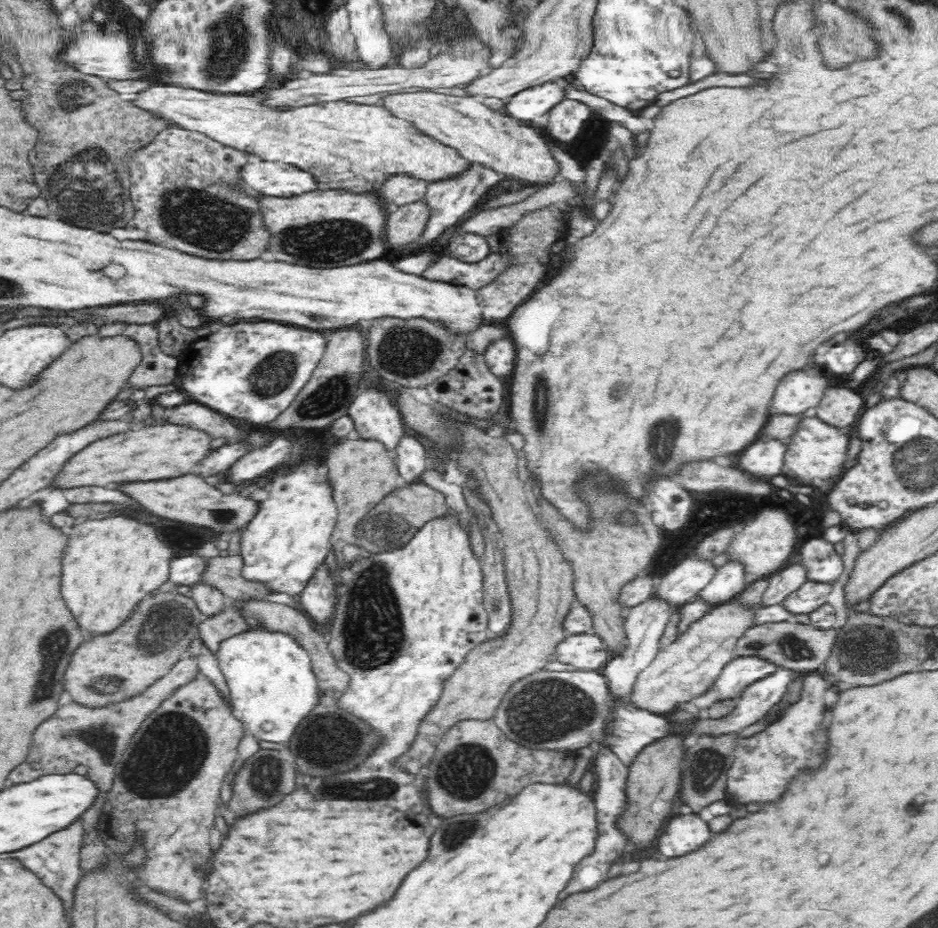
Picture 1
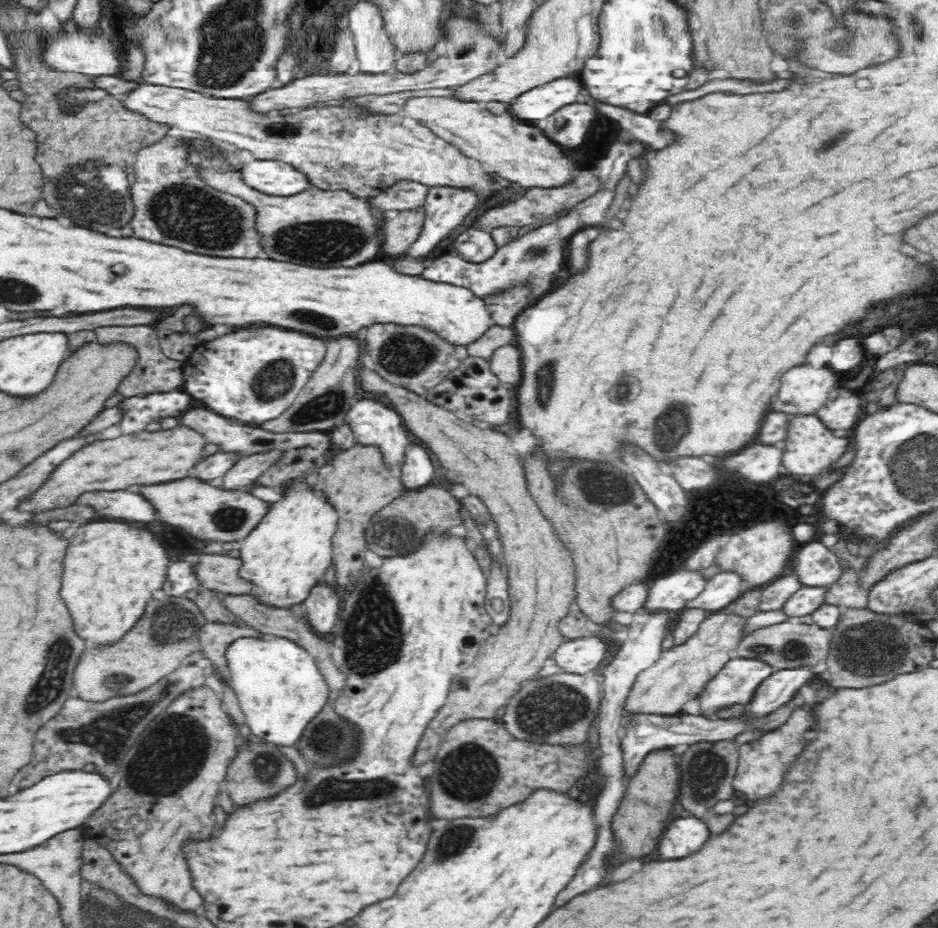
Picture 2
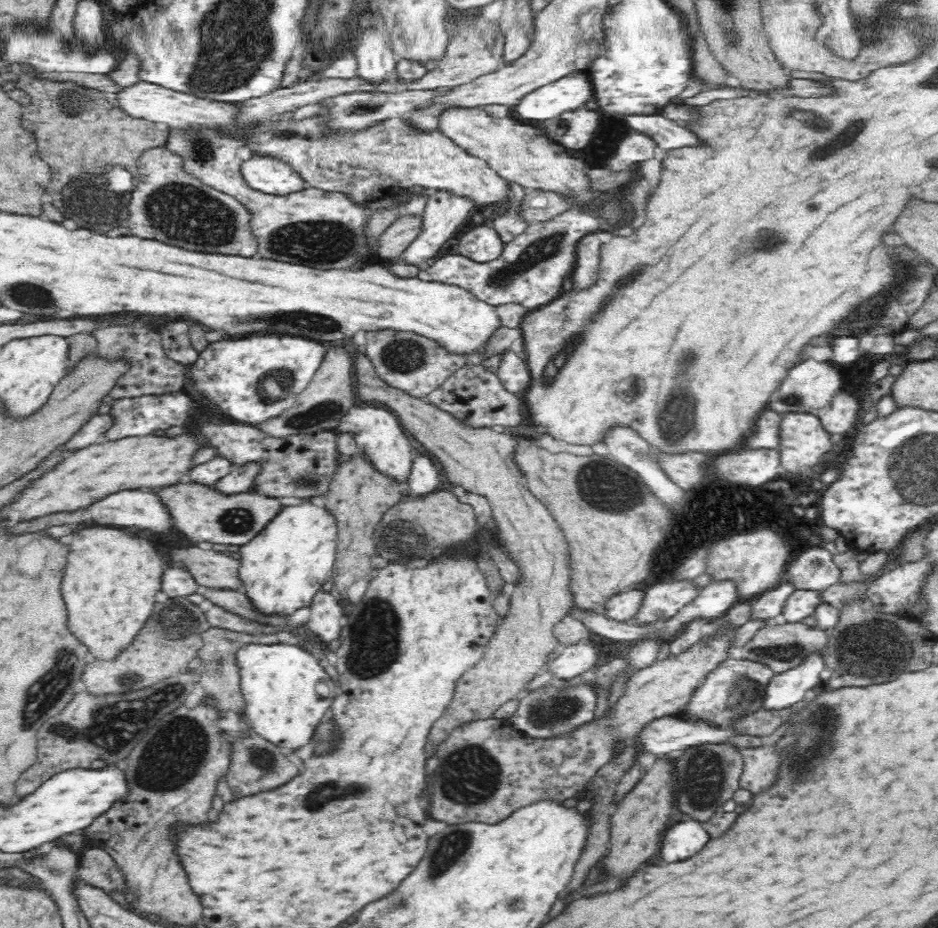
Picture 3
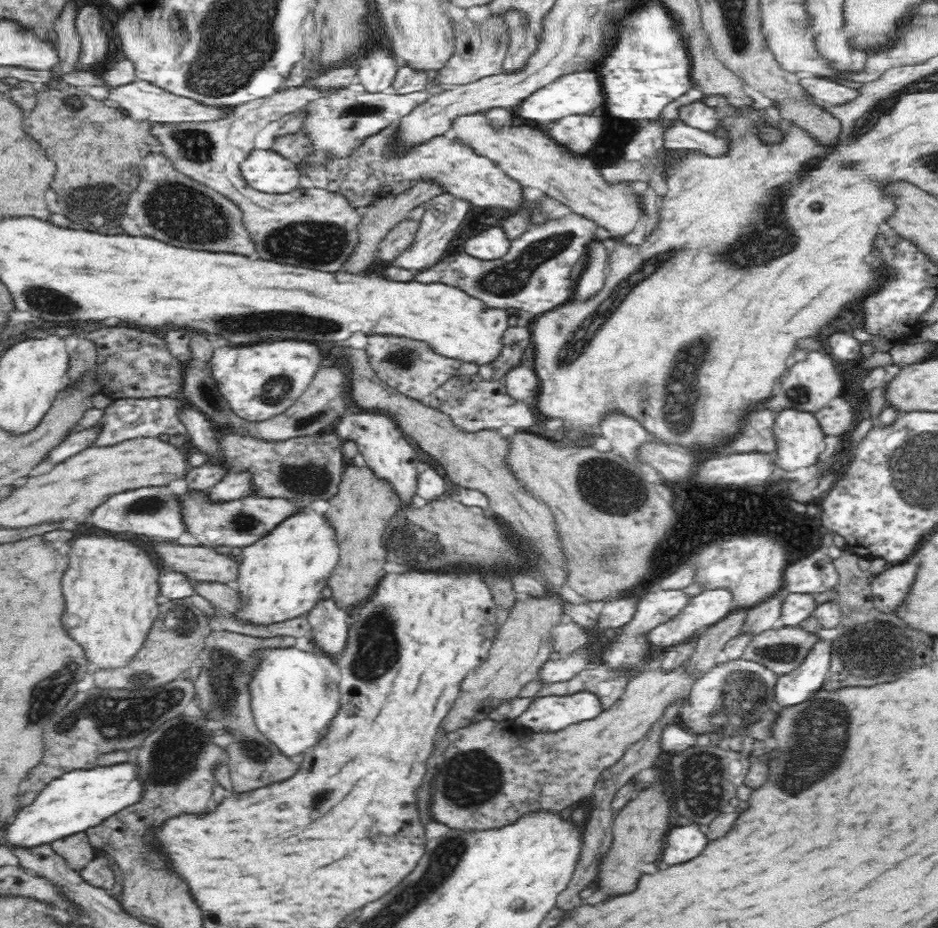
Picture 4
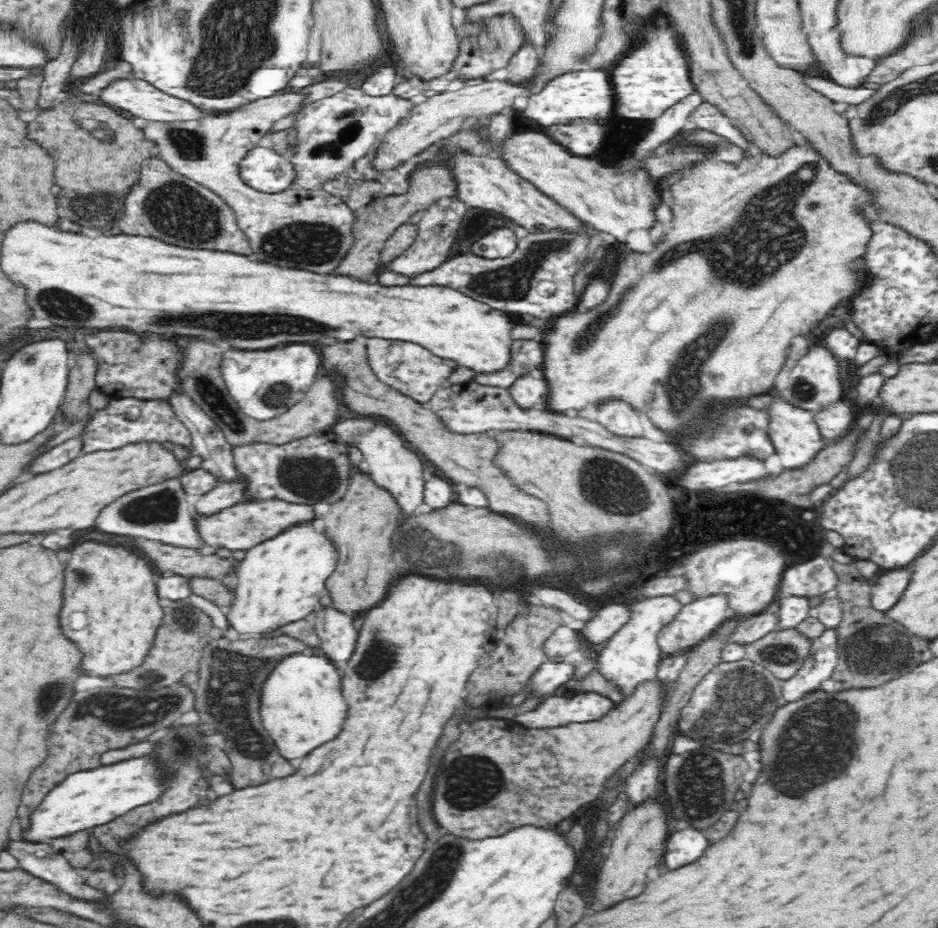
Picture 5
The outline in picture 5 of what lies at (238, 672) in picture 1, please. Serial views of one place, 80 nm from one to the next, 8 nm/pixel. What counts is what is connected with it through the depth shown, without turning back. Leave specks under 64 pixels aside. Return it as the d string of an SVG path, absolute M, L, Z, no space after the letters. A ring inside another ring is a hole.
M315 655L288 656L267 676L262 686L260 716L264 728L284 758L304 758L310 751L341 733L340 726L343 724L338 722L342 722L347 714L347 702L341 688L341 678L336 668L326 658Z

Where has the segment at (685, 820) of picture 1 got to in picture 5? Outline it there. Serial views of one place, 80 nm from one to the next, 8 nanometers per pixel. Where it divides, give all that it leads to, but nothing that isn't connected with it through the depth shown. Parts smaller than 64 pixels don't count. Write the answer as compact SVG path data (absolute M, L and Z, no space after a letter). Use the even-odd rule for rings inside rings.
M686 828L682 832L670 834L665 845L664 862L668 870L676 870L678 866L696 862L704 854L706 838L700 830Z

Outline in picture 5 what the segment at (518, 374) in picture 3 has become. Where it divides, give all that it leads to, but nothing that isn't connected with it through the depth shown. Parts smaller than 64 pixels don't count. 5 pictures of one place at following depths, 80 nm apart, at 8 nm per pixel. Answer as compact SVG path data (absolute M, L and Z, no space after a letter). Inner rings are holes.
M532 370L518 377L509 388L512 398L522 409L538 409L545 407L549 398L549 385L542 370Z

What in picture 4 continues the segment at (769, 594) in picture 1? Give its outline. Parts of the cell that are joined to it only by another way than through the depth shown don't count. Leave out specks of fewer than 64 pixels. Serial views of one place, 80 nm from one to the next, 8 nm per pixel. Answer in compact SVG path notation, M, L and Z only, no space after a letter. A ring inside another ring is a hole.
M781 590L768 600L747 610L746 618L738 635L750 635L750 638L774 628L774 623L781 616L781 606L788 592Z

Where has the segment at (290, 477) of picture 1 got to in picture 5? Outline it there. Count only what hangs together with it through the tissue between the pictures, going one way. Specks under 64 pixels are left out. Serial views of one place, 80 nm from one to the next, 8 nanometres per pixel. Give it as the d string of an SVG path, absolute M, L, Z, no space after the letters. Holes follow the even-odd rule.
M298 522L275 537L250 547L237 568L234 600L225 610L231 636L270 636L277 628L318 611L320 600L328 594L324 582L334 572L337 562L338 554L330 538L312 524Z

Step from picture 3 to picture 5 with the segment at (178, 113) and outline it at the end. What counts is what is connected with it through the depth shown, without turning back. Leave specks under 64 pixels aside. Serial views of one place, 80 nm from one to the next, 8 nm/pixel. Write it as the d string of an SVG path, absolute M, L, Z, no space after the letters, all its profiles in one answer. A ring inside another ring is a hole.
M132 76L131 78L118 78L114 82L110 82L108 86L104 86L101 93L95 99L102 104L113 107L115 110L122 110L122 114L128 114L134 119L154 122L174 122L199 120L209 115L208 112L198 109L184 99L179 99L161 90L158 90L153 84L145 80Z

